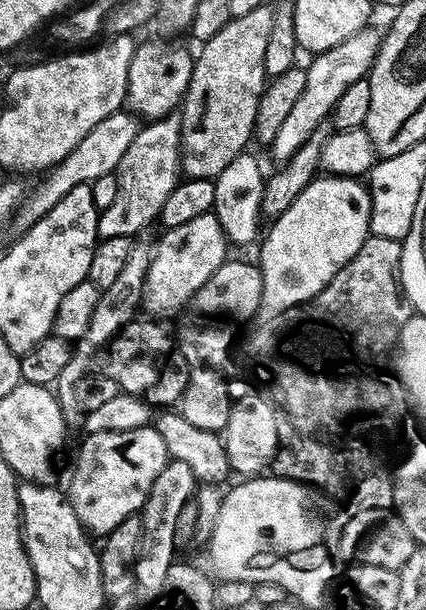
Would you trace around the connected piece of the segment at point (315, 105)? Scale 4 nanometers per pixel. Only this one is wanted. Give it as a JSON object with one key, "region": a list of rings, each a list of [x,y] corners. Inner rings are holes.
{"region":[[[363,35],[350,37],[341,45],[311,57],[312,65],[307,65],[306,68],[306,90],[298,94],[298,102],[294,102],[290,114],[286,114],[278,134],[274,134],[272,139],[270,151],[276,162],[289,160],[298,150],[298,146],[302,146],[302,142],[306,142],[306,138],[314,134],[316,127],[325,123],[334,102],[342,98],[342,90],[346,90],[346,86],[354,82],[365,79],[372,71],[372,61],[376,59],[376,48],[370,41],[364,39]]]}

